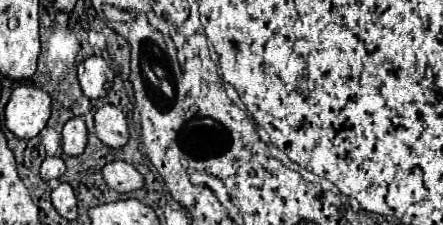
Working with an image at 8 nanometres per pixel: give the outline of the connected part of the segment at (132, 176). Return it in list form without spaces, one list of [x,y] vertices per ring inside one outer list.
[[[124,160],[108,162],[102,168],[102,176],[104,176],[104,182],[116,192],[132,192],[132,190],[138,190],[144,186],[142,174]]]

